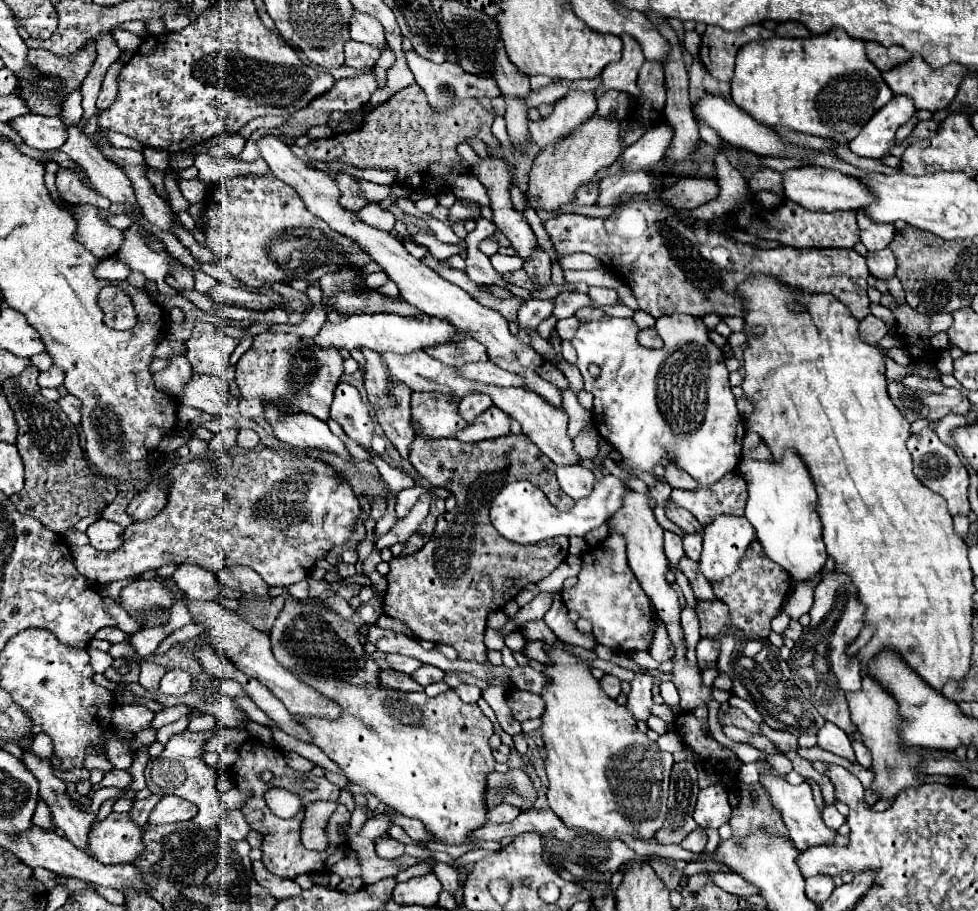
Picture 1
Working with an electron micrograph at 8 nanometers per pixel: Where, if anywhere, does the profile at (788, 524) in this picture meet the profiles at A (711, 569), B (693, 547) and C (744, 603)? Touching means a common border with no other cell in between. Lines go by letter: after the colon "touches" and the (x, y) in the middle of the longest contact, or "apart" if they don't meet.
A: touches (751, 526)
B: apart
C: touches (775, 561)

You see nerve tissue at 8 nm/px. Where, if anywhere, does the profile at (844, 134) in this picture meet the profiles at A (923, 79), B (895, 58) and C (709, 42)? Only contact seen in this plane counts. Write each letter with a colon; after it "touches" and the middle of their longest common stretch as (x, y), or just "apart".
A: touches (886, 84)
B: touches (869, 58)
C: touches (735, 58)

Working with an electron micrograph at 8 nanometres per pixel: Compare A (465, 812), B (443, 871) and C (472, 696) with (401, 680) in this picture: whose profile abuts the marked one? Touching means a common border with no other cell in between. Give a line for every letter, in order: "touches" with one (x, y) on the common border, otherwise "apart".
A: touches (400, 690)
B: apart
C: apart

